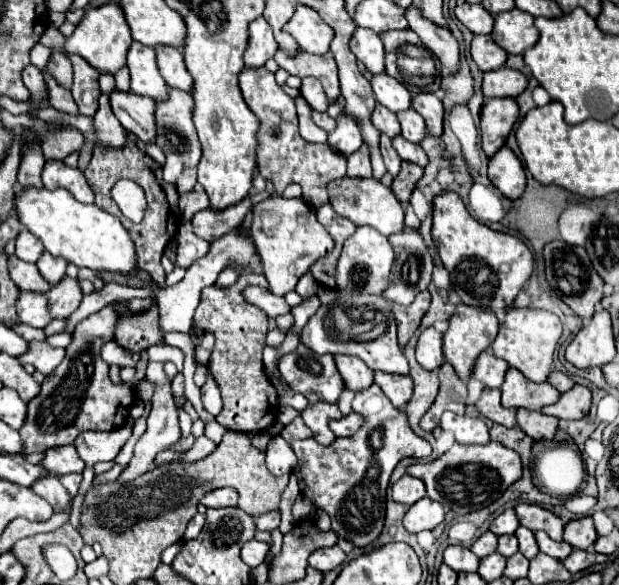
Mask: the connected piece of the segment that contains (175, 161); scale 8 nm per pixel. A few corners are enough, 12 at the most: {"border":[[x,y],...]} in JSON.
{"border":[[168,87],[156,103],[166,183],[200,161],[190,93]]}

